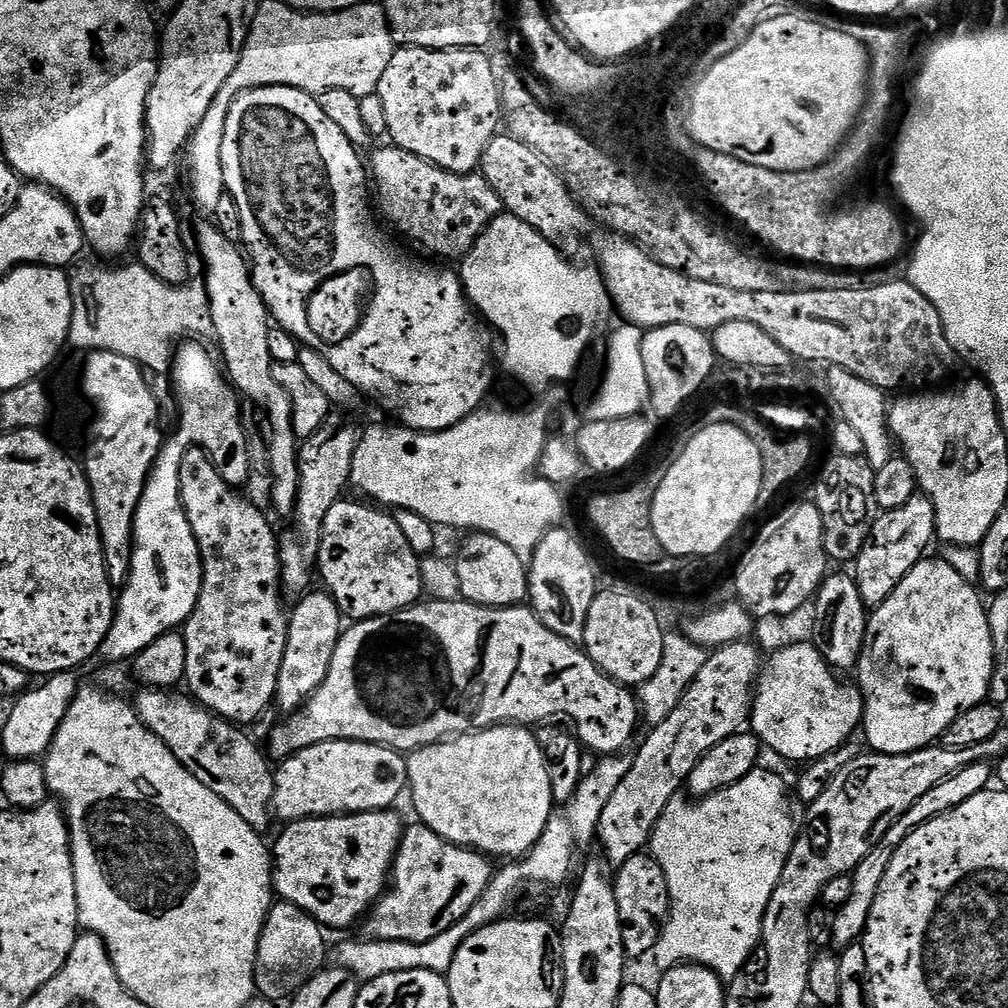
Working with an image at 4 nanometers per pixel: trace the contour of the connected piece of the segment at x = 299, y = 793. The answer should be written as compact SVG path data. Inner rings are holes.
M327 740L326 742L318 742L309 748L303 748L301 752L296 752L292 756L283 757L279 761L278 767L275 769L276 789L274 790L274 798L272 799L272 807L275 815L284 819L284 822L293 820L307 820L313 816L342 816L349 812L377 812L383 808L391 809L392 804L400 795L405 795L408 788L408 762L401 753L395 748L388 748L385 744L371 744L362 740Z

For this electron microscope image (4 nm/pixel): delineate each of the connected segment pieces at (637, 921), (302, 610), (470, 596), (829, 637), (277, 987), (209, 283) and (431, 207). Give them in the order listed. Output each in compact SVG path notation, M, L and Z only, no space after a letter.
M637 854L615 869L614 883L618 898L618 914L624 924L625 957L647 957L658 942L668 920L668 911L672 909L666 886L666 874L652 855Z
M314 591L299 597L300 605L294 610L291 609L288 618L286 654L282 658L282 670L278 674L275 699L275 703L281 704L288 714L303 708L309 698L320 689L340 641L342 613L336 605L336 599L327 591Z
M472 534L460 548L460 557L455 557L461 594L469 604L481 604L487 608L514 608L528 600L528 570L526 562L506 542L487 534Z
M835 572L824 577L814 597L816 621L812 624L811 639L829 668L843 674L843 672L851 673L860 660L870 609L862 602L862 594L855 579L851 575L843 576L842 573Z
M283 902L267 909L260 925L260 941L256 951L256 990L265 1000L287 1001L314 973L325 967L324 955L330 948L324 945L325 929L298 906Z
M215 223L200 224L196 228L196 244L200 247L200 256L204 259L204 277L202 283L208 289L208 309L212 319L212 332L216 340L220 343L219 355L222 357L223 367L226 369L226 376L232 379L232 384L241 397L253 400L260 407L260 412L264 415L264 436L268 446L268 468L272 471L272 504L280 512L291 513L296 506L296 495L299 492L299 458L298 439L293 424L294 396L287 392L280 385L280 380L276 377L277 369L270 354L270 338L268 330L270 327L270 317L268 307L264 305L264 300L258 294L258 290L252 281L249 261L245 253L232 245L233 241L220 231Z
M395 146L380 148L373 156L376 169L371 169L370 176L374 181L374 196L380 199L378 212L385 216L406 239L412 244L417 244L424 252L432 256L441 256L441 261L459 262L467 256L468 251L478 242L478 238L490 226L496 216L505 211L504 203L494 194L494 190L484 177L479 174L459 176L448 172L444 168L435 168L430 162L410 154L406 150Z

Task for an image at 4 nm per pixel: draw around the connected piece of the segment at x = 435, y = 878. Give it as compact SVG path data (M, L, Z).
M422 823L413 824L413 828L412 825L405 827L404 837L400 840L400 848L396 852L390 873L390 887L376 901L370 915L363 921L364 928L368 931L365 933L371 939L421 944L430 938L438 938L438 934L450 930L450 926L457 924L467 914L470 906L474 906L474 902L482 898L486 886L492 881L493 861L485 853L443 840Z

